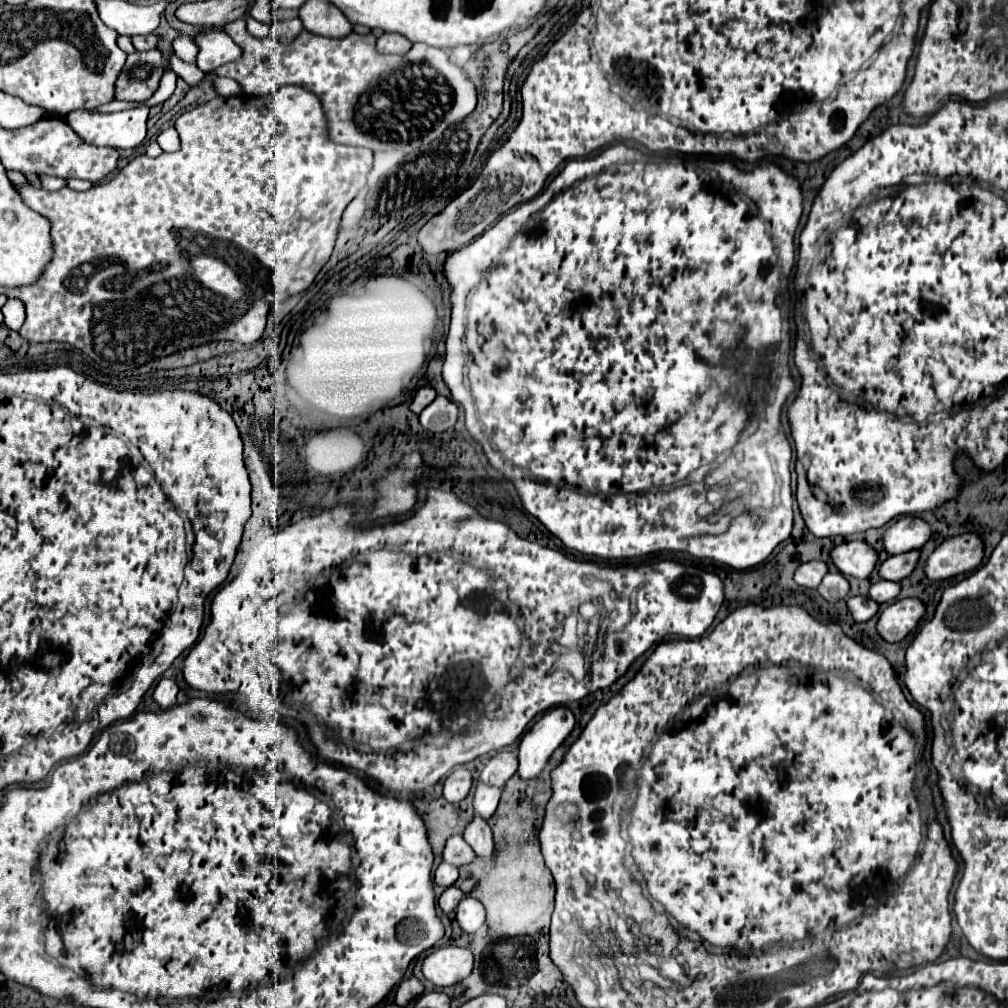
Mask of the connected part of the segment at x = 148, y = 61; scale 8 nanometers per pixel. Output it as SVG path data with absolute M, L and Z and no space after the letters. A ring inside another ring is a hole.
M134 51L128 55L126 69L118 77L118 99L120 101L144 101L150 99L158 87L160 79L166 73L168 65L164 55L154 51Z

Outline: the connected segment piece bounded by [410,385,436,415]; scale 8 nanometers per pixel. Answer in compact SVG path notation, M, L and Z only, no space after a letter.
M428 385L420 387L418 393L416 393L416 397L414 397L414 401L412 401L412 405L410 405L410 411L416 413L416 415L420 415L434 399L436 399L436 391L432 387L428 387Z

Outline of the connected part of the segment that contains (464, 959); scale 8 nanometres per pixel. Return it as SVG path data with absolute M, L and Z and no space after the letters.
M438 947L422 961L422 973L436 987L450 987L472 971L472 951L462 947Z

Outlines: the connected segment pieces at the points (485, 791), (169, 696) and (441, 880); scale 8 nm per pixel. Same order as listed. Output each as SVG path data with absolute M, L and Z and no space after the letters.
M478 785L474 793L474 813L482 819L490 819L498 807L500 799L500 789L488 787L488 785Z
M160 679L154 689L154 701L160 705L160 709L168 709L176 703L178 685L172 679Z
M442 861L434 873L434 883L440 887L450 887L450 885L454 885L456 879L458 879L458 869L454 869L454 865L446 865Z

